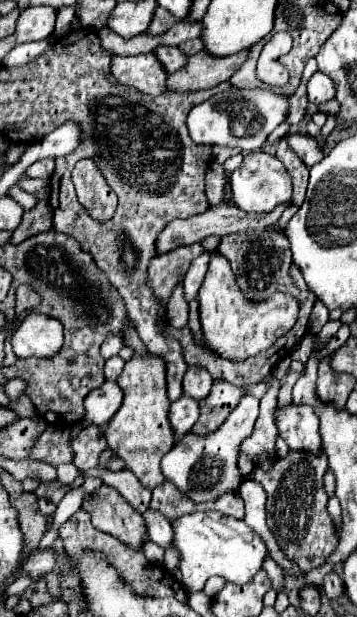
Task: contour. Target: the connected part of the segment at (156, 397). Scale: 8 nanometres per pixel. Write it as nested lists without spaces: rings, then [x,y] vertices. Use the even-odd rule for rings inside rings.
[[[135,355],[131,361],[125,363],[117,383],[123,389],[125,399],[117,415],[107,425],[107,443],[115,451],[115,455],[125,461],[127,469],[135,473],[135,477],[141,481],[143,487],[155,489],[165,481],[159,469],[161,457],[175,445],[175,433],[171,431],[167,419],[169,399],[165,395],[163,361],[155,359],[153,355],[147,357]]]

